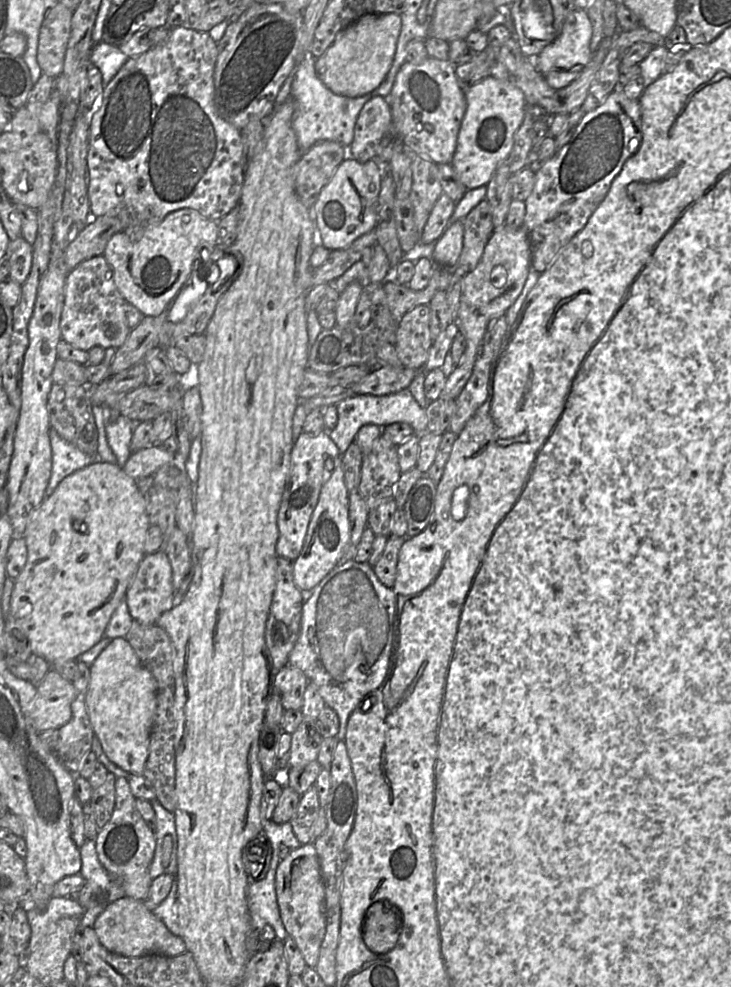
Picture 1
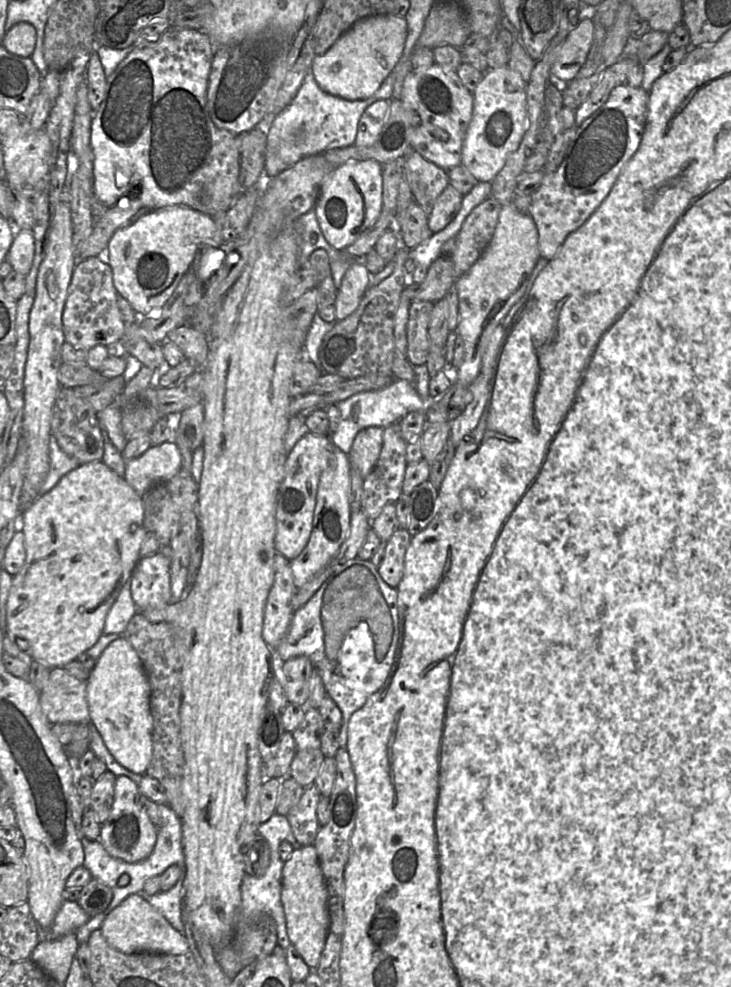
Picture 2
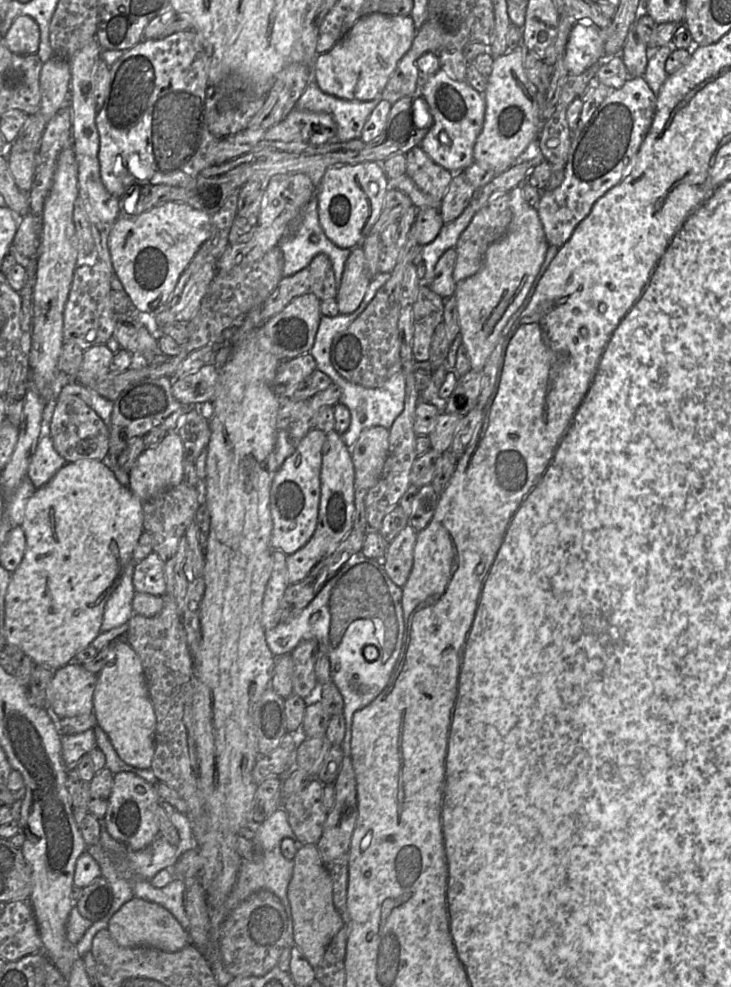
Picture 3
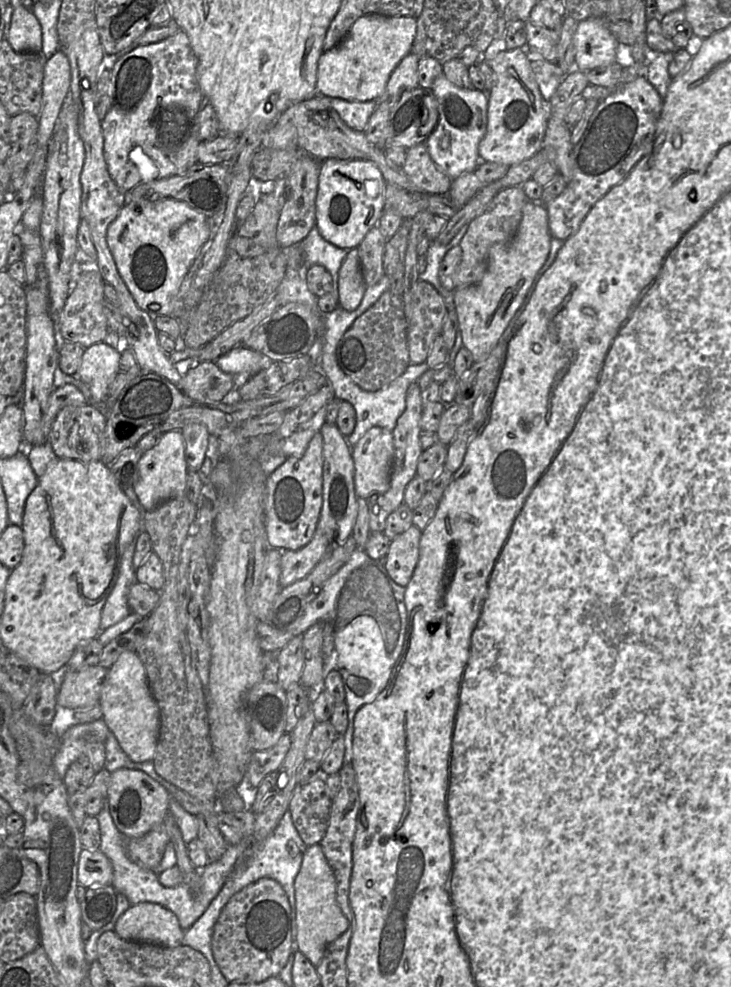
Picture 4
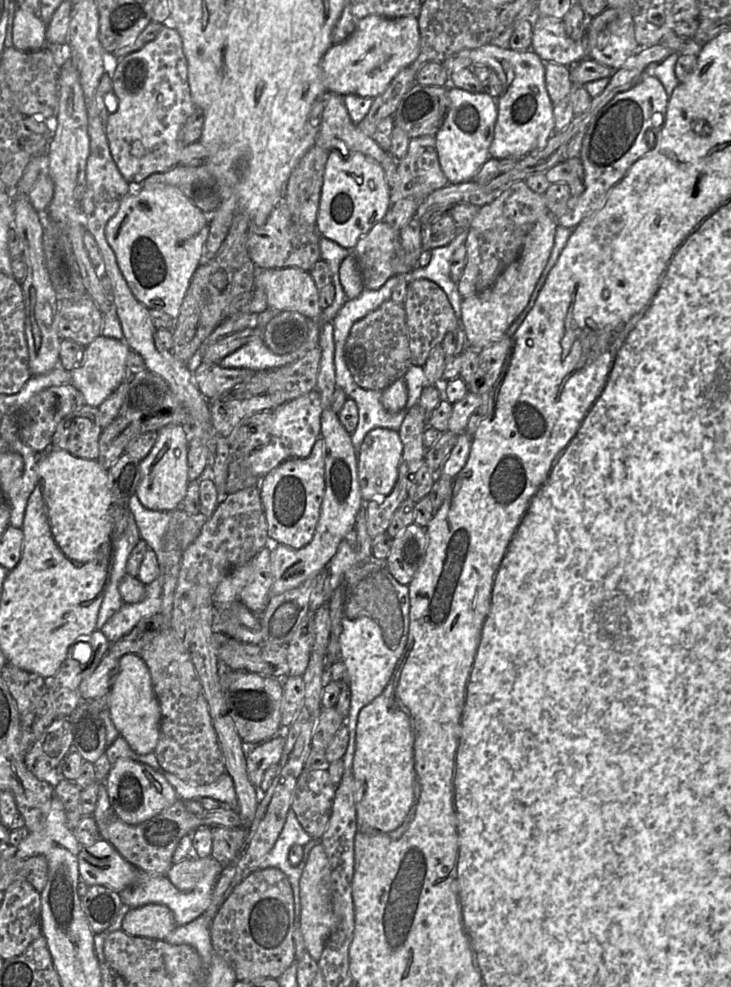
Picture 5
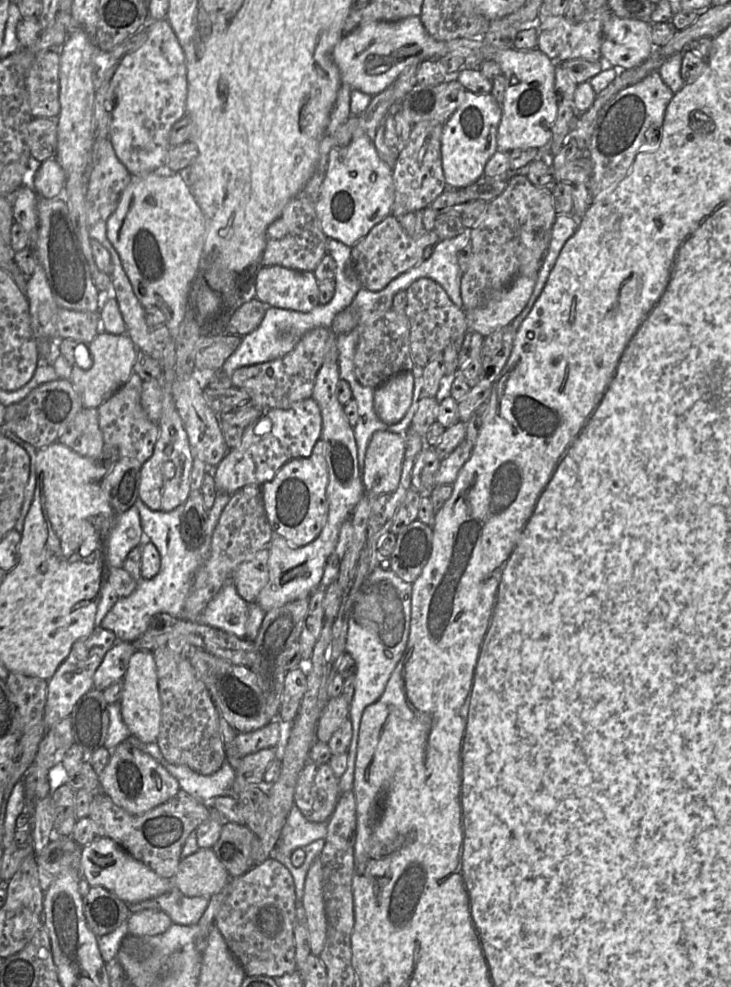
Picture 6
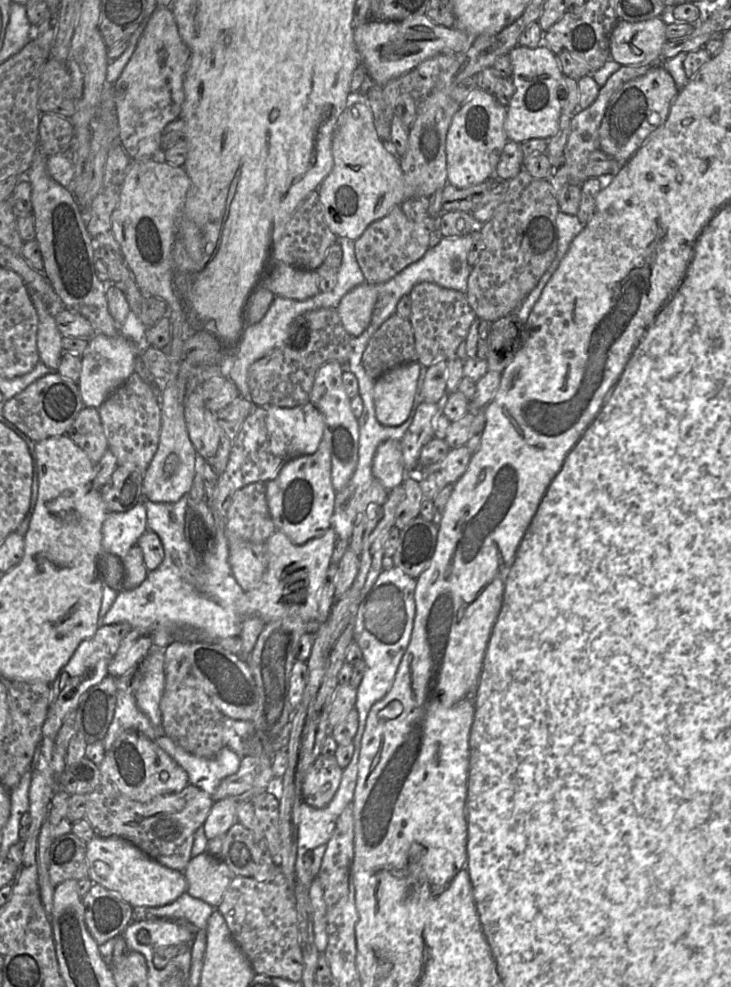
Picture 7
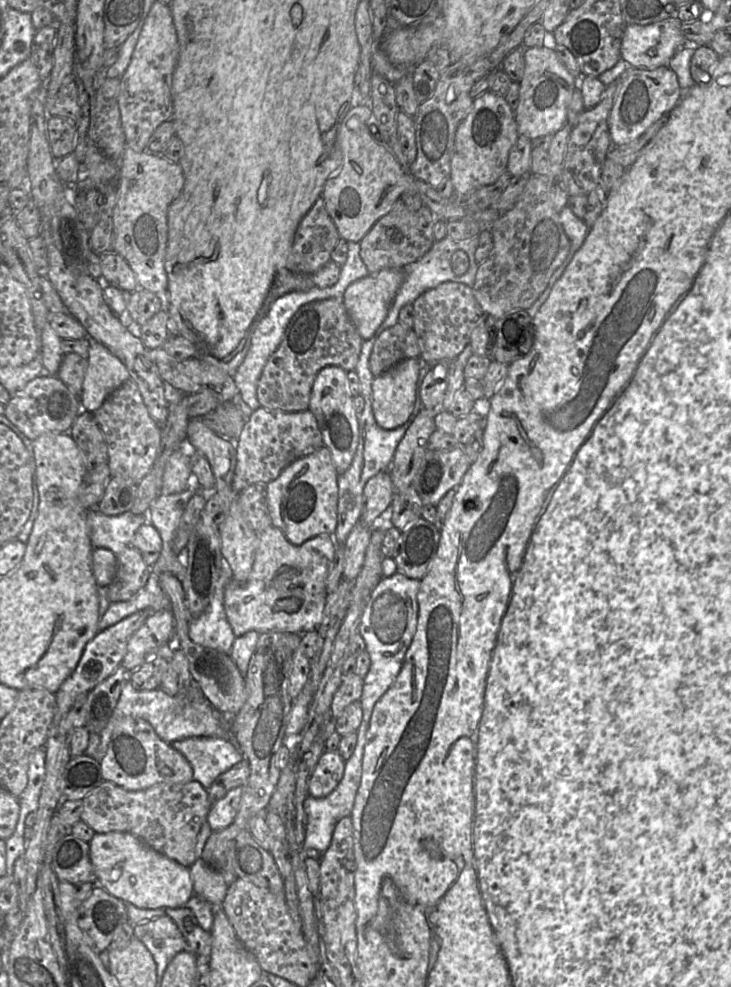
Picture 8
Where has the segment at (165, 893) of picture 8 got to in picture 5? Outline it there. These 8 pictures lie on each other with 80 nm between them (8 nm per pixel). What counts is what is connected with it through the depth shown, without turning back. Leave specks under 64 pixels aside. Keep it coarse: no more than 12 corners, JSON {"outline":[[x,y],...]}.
{"outline":[[104,839],[81,847],[80,880],[120,892],[138,868]]}

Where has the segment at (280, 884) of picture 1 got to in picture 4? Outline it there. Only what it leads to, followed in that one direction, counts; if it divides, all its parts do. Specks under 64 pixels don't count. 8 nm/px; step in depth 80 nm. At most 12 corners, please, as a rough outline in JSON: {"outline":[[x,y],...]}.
{"outline":[[320,843],[294,882],[295,947],[316,967],[348,927]]}

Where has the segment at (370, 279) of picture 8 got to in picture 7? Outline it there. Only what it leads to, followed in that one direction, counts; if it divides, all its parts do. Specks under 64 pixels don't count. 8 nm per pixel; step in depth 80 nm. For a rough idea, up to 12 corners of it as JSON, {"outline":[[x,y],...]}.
{"outline":[[366,282],[342,298],[337,313],[350,336],[367,329],[376,285]]}

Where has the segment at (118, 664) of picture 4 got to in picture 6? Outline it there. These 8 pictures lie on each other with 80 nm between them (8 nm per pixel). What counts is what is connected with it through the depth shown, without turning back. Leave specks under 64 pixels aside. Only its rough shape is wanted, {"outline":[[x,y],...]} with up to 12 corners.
{"outline":[[136,650],[121,714],[143,743],[160,734],[162,703],[151,651]]}

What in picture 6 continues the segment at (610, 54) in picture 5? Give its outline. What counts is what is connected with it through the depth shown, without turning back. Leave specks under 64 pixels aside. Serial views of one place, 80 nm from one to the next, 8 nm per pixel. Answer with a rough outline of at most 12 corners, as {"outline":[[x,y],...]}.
{"outline":[[612,14],[601,55],[620,72],[657,48],[651,22]]}

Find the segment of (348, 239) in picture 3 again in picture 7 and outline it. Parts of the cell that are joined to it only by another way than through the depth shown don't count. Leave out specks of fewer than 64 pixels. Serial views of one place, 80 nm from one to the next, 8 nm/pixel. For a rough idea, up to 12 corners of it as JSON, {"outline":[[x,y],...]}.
{"outline":[[365,102],[332,138],[324,218],[356,241],[408,198],[400,158]]}

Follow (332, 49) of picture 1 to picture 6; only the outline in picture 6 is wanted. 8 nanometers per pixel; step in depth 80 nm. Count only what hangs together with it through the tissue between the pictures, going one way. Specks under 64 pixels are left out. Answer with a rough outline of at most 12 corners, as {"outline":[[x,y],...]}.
{"outline":[[419,16],[365,22],[332,50],[342,84],[375,96],[425,59],[483,40],[438,41]]}

